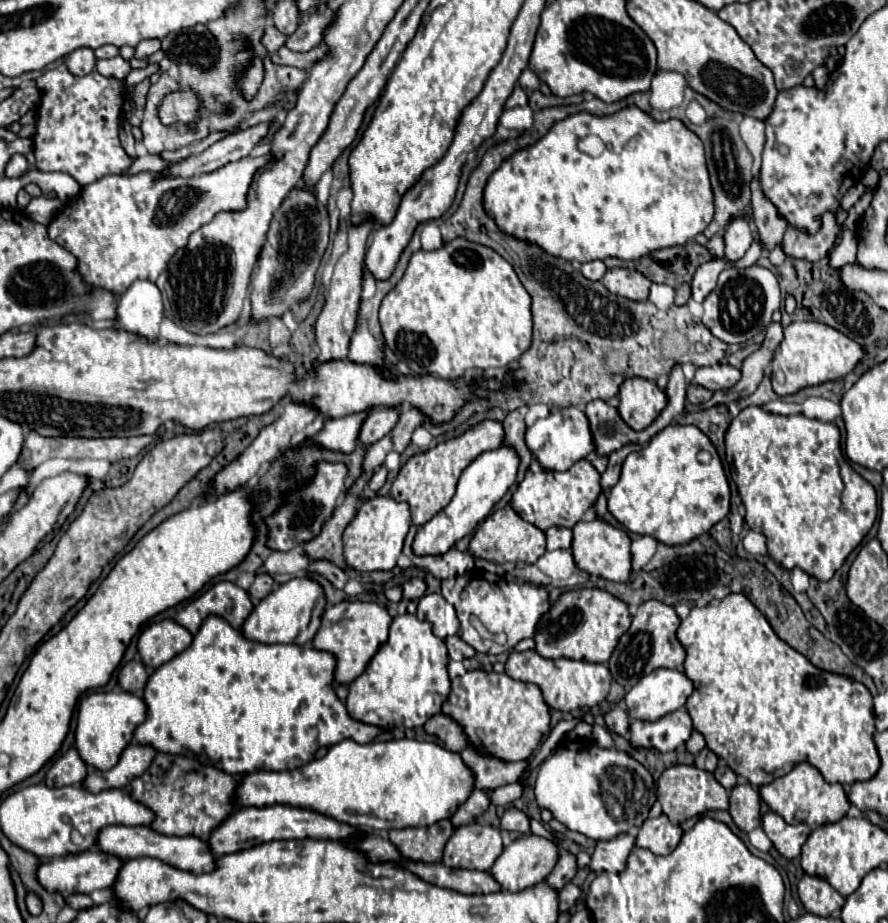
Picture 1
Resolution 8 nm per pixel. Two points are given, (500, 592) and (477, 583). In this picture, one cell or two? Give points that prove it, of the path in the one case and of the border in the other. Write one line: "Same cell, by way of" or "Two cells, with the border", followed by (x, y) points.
Same cell, by way of (489, 589)

